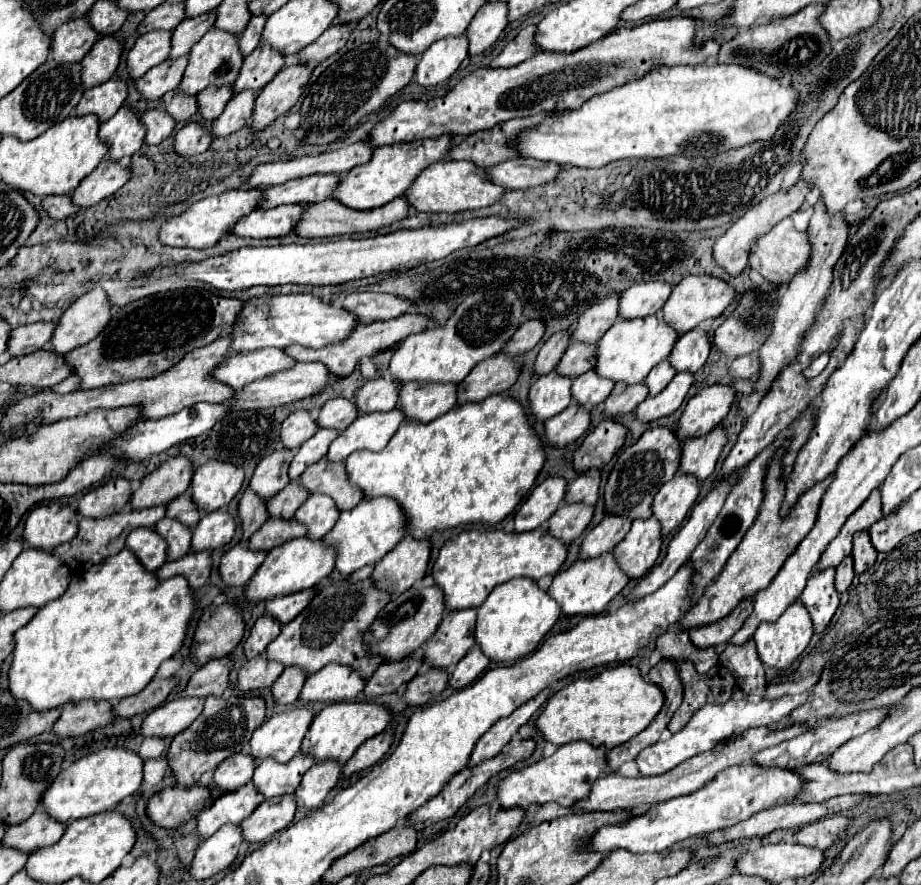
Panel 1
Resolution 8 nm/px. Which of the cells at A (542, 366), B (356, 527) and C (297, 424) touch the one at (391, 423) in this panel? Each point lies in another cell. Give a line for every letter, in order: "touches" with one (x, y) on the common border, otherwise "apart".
A: apart
B: apart
C: apart

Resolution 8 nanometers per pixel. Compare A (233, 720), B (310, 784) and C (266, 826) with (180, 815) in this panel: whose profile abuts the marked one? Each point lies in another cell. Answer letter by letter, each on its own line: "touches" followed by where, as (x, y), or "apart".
A: touches (184, 786)
B: apart
C: apart

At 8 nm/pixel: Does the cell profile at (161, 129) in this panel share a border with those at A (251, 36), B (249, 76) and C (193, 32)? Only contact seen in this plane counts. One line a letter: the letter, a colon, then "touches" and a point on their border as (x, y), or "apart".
A: apart
B: apart
C: apart

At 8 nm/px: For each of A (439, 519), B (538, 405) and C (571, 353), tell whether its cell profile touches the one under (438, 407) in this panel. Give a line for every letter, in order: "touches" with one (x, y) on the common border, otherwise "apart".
A: touches (430, 420)
B: apart
C: apart

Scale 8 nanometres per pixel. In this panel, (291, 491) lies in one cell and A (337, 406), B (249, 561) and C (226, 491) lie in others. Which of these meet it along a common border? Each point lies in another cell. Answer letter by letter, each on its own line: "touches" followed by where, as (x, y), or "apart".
A: apart
B: apart
C: apart

